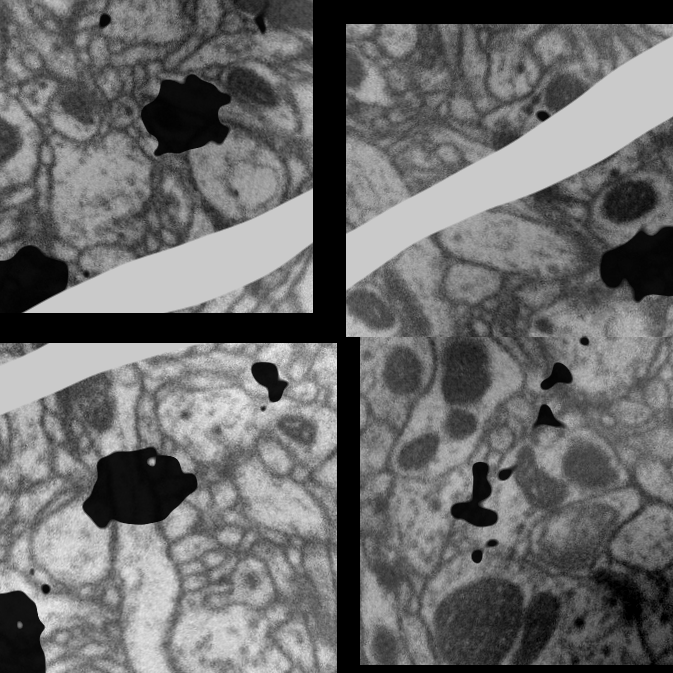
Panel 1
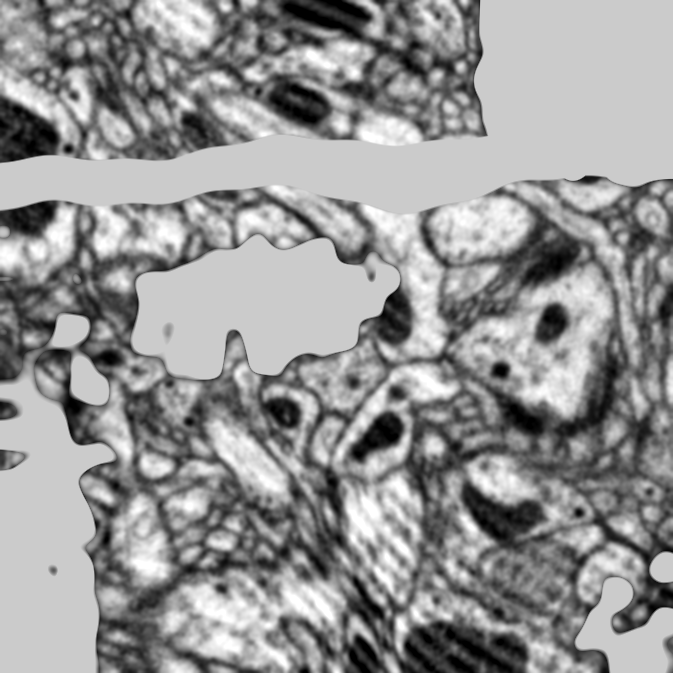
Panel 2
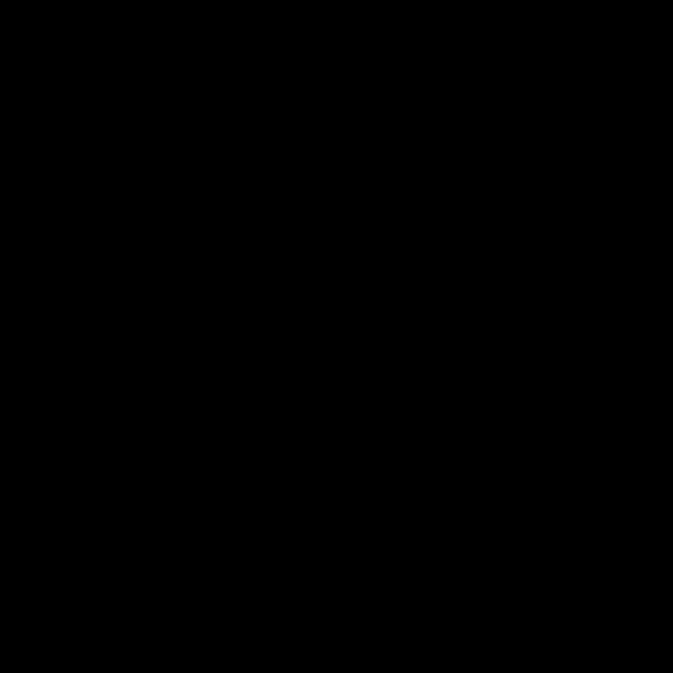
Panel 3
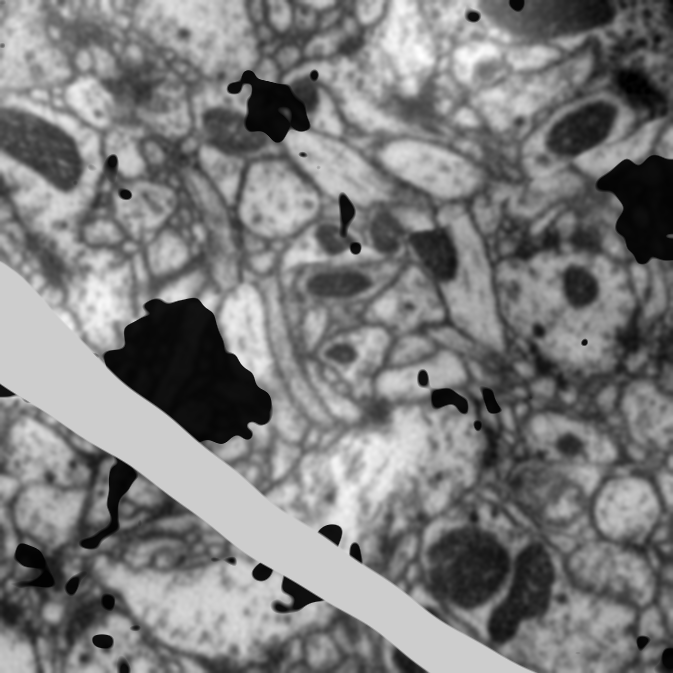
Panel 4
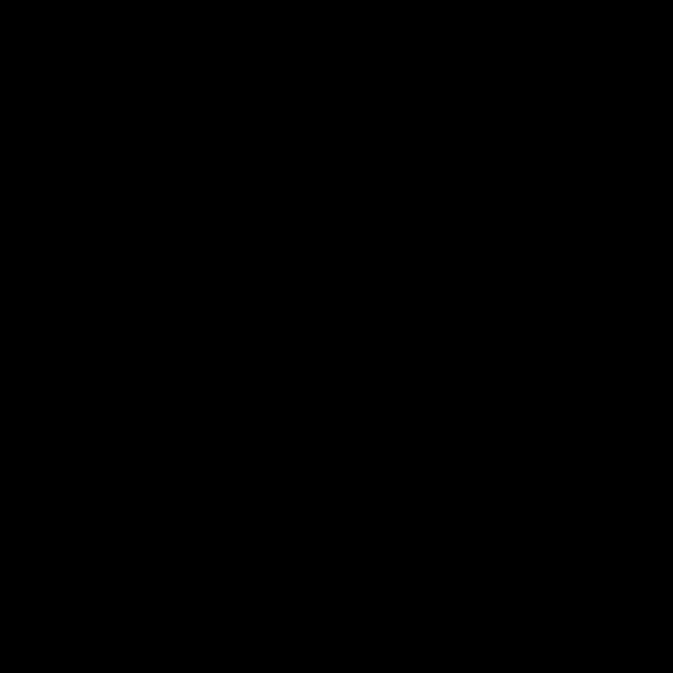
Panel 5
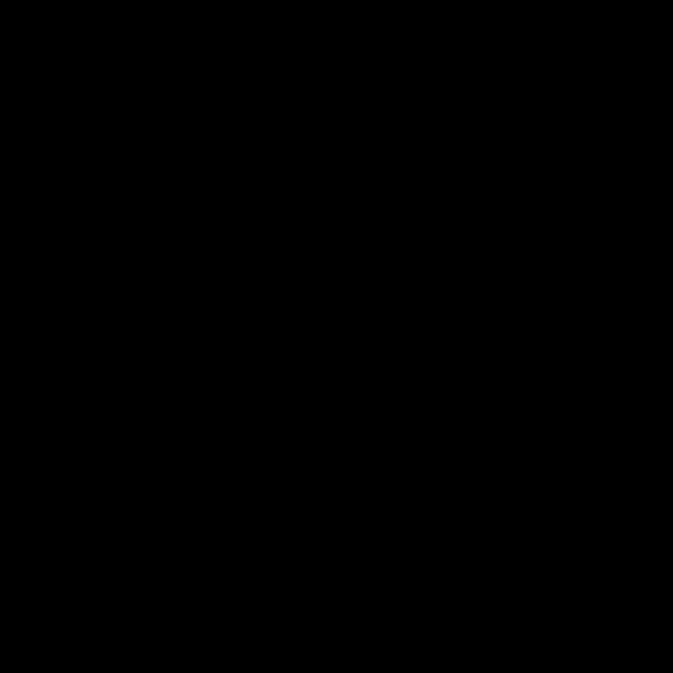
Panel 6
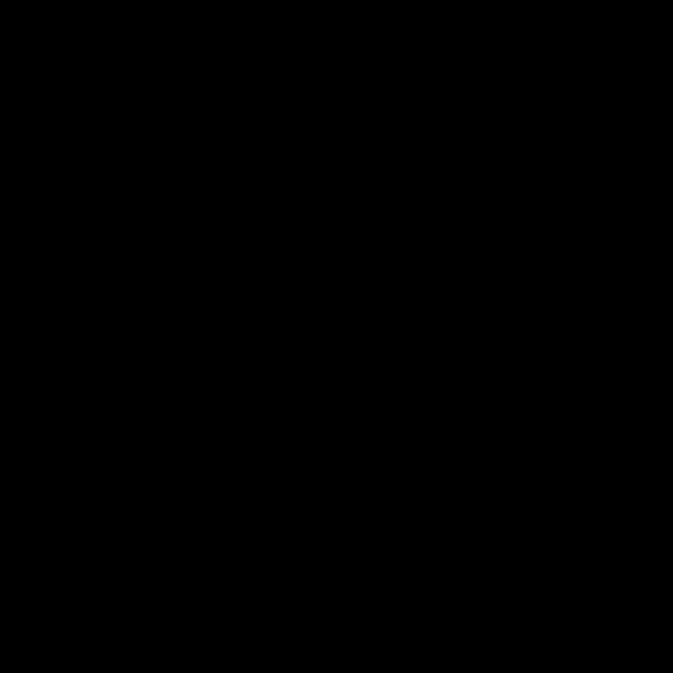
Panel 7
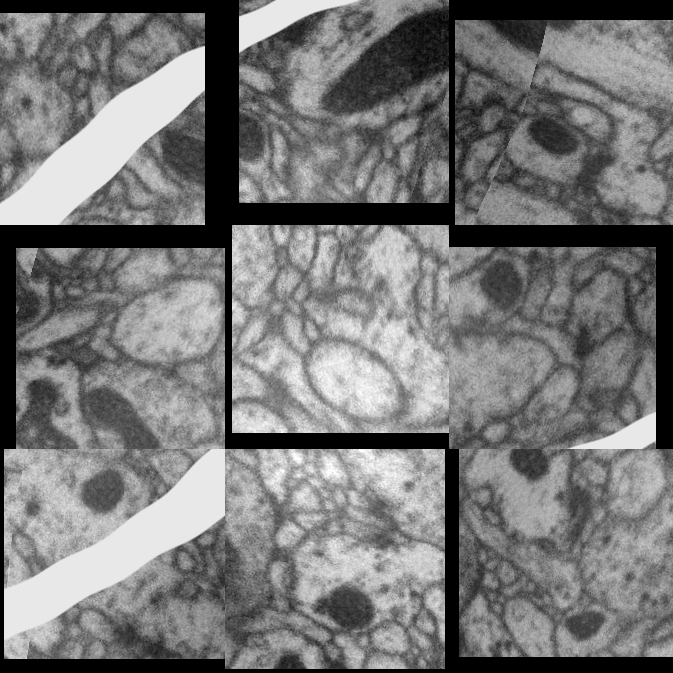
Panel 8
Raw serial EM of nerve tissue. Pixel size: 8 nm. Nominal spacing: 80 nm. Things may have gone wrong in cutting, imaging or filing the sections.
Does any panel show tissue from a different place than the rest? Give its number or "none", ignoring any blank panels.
none

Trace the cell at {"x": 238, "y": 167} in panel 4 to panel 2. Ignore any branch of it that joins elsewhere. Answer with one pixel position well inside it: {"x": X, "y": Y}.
{"x": 217, "y": 230}

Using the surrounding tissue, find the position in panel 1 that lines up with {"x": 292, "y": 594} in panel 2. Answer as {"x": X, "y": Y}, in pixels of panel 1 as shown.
{"x": 281, "y": 601}

